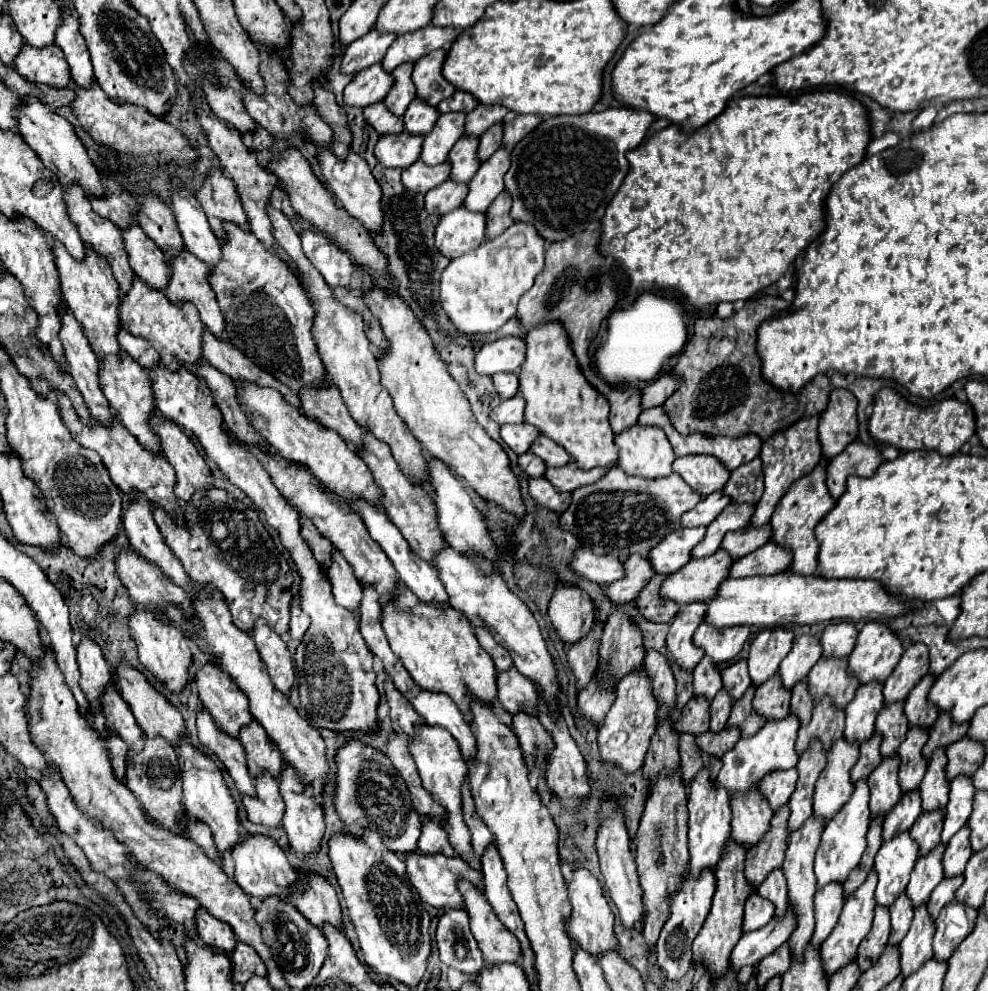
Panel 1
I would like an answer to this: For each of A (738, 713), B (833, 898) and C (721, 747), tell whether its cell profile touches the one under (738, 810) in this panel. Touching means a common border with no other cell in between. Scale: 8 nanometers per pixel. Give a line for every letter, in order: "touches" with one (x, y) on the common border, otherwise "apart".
A: apart
B: apart
C: apart

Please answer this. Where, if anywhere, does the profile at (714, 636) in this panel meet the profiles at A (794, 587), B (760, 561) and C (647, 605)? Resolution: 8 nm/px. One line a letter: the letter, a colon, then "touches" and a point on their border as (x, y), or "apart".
A: touches (725, 627)
B: apart
C: apart

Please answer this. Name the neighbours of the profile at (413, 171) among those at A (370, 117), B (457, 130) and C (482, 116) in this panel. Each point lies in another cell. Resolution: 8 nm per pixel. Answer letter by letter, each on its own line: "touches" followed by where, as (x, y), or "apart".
A: apart
B: touches (431, 165)
C: apart

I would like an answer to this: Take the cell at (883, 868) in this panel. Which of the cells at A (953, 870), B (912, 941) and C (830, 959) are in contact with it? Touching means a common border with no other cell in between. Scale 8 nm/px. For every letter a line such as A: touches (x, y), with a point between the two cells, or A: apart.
A: apart
B: apart
C: touches (875, 888)

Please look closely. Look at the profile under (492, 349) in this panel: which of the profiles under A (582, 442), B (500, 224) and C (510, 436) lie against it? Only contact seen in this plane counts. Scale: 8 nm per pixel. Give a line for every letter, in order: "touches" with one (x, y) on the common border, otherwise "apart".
A: touches (524, 356)
B: apart
C: apart

